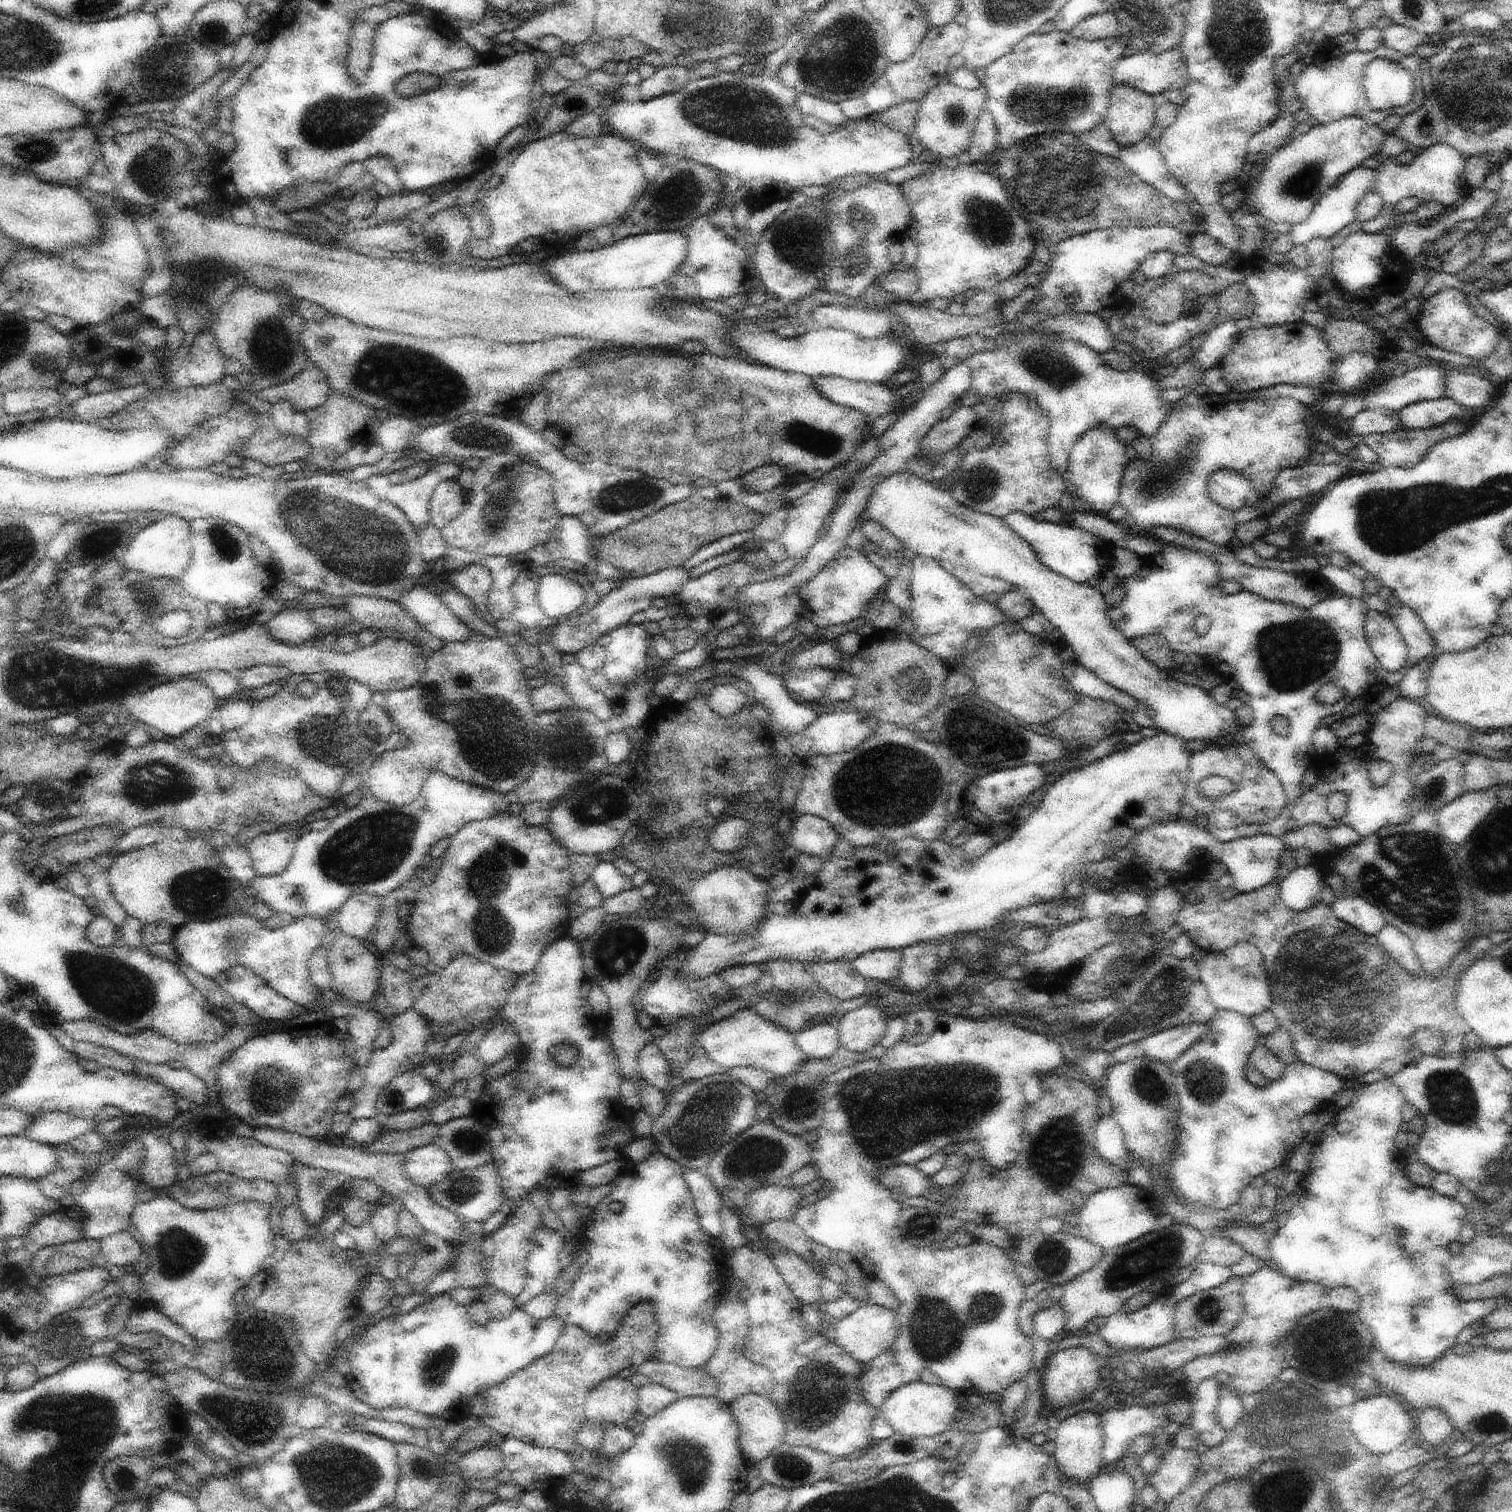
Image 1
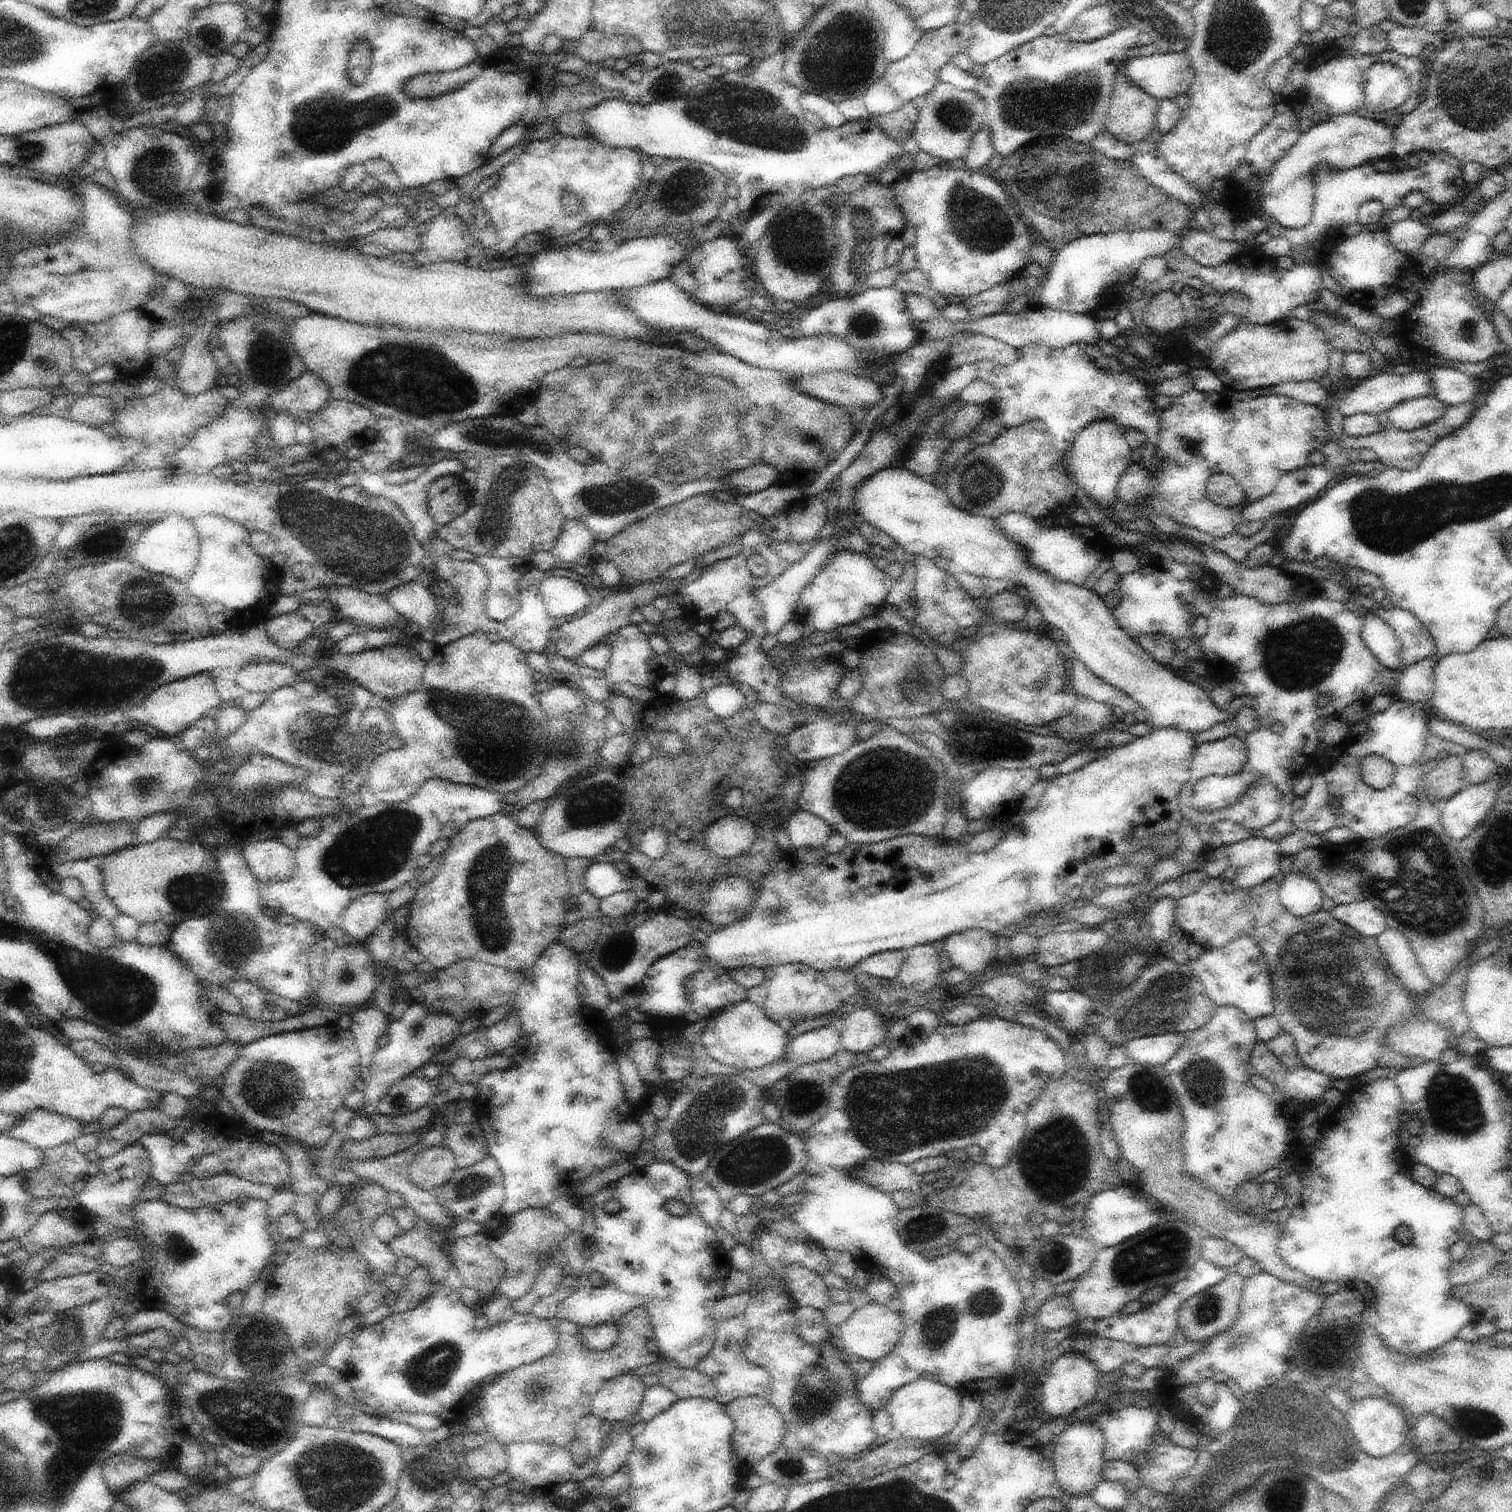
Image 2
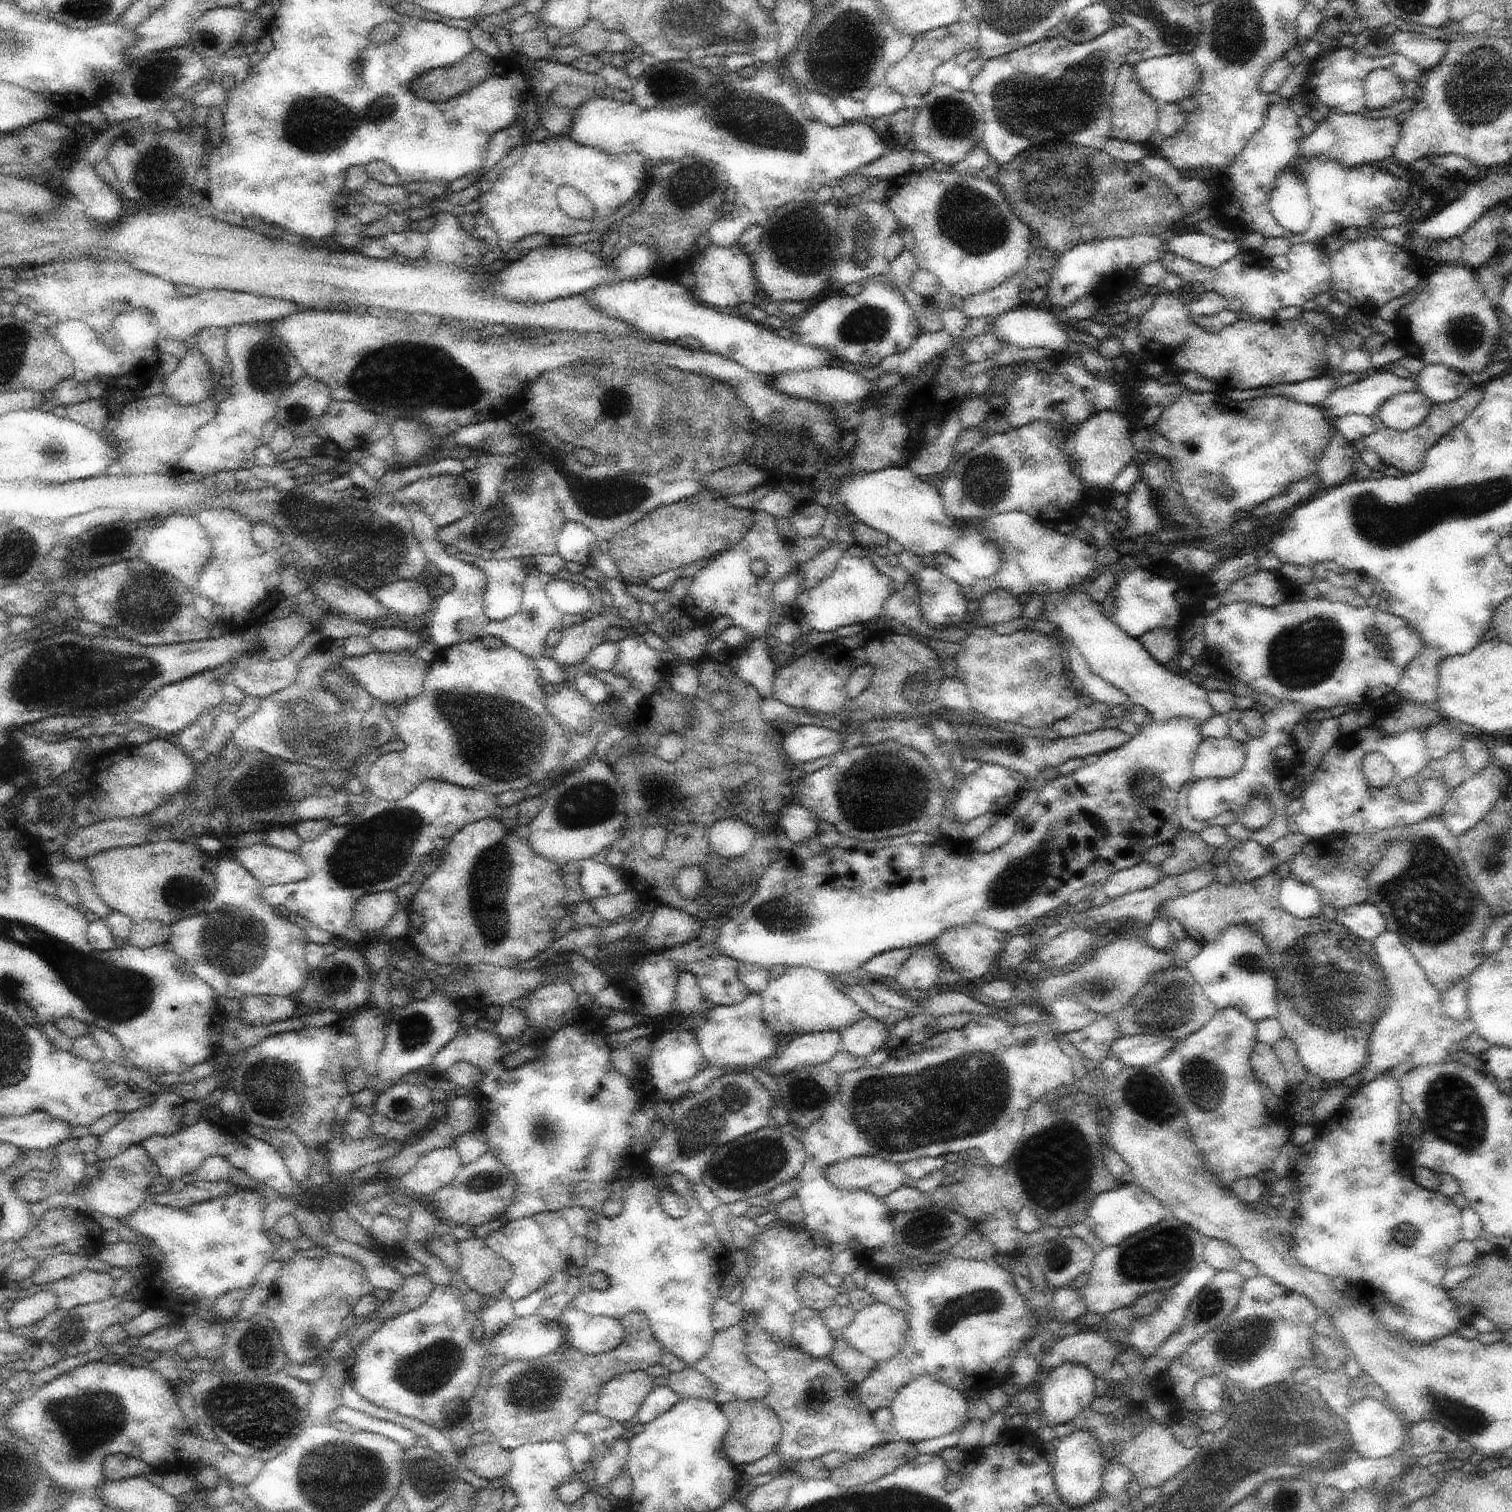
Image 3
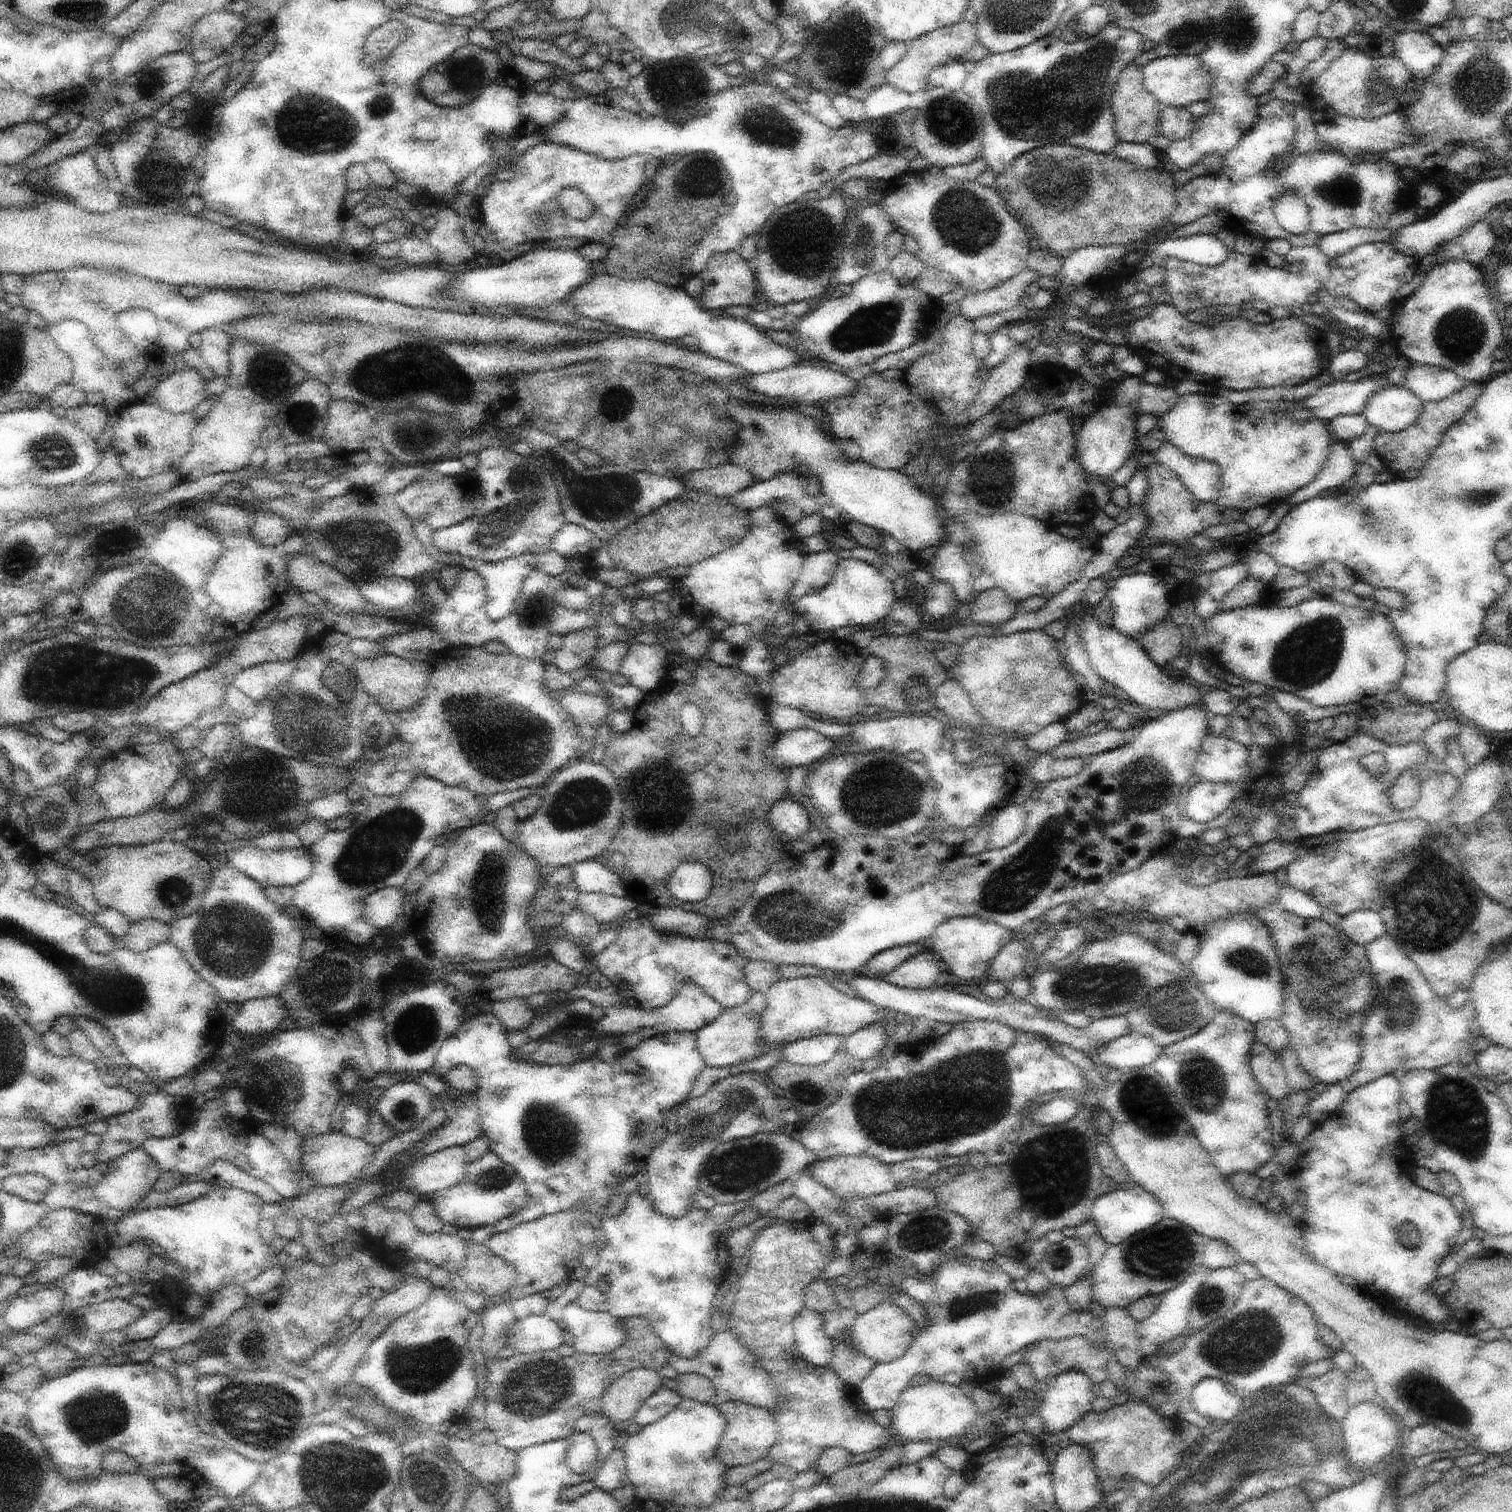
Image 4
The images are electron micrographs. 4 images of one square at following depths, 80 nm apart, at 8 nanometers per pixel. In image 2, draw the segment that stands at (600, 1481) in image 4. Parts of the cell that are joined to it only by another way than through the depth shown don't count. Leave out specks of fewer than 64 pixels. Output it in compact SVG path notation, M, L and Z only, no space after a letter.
M630 1433L611 1434L608 1446L599 1456L595 1476L604 1482L616 1474L618 1469L628 1460L632 1447L633 1437Z

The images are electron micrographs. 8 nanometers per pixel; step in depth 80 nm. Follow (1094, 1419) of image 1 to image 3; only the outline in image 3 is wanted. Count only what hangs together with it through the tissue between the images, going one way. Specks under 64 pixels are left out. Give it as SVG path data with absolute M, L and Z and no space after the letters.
M1077 1430L1067 1438L1061 1438L1056 1449L1056 1462L1053 1465L1053 1475L1056 1490L1069 1507L1080 1508L1092 1504L1101 1496L1102 1470L1106 1464L1104 1451L1097 1438L1085 1430Z

